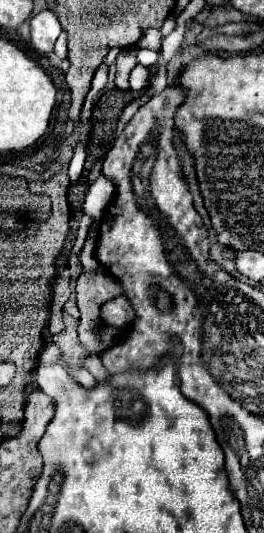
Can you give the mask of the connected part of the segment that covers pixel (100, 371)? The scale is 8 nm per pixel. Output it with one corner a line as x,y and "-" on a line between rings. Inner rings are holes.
89,355
87,359
83,359
83,367
85,367
95,379
107,379
107,377
111,377
111,375
105,371
105,367
101,365
99,355

